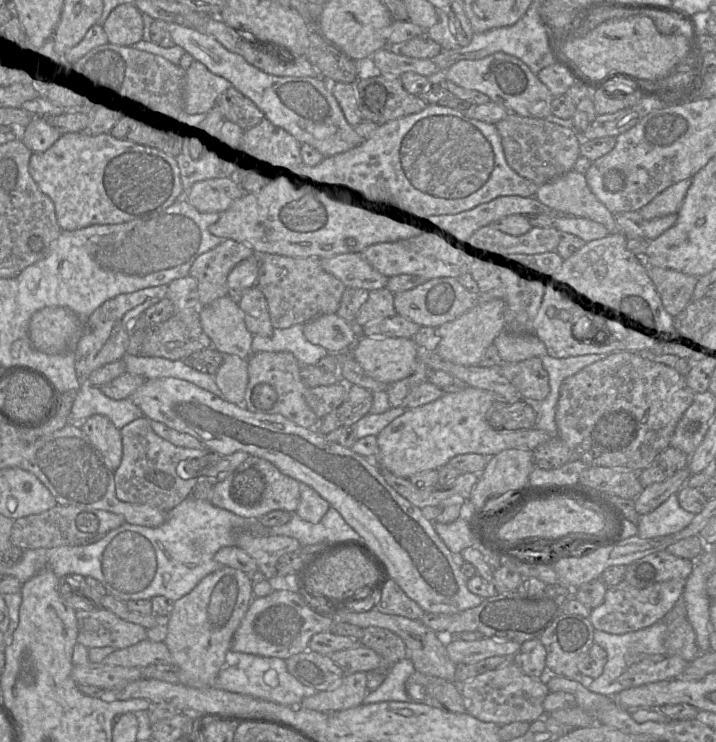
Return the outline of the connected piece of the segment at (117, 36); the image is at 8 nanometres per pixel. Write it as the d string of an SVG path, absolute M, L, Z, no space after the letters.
M125 3L112 10L103 25L108 43L133 46L143 40L144 22L142 13L134 3Z

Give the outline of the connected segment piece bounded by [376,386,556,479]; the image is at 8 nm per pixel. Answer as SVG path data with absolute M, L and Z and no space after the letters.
M467 386L459 392L444 393L428 404L406 409L377 435L379 454L376 465L382 471L409 479L424 471L438 470L457 455L476 453L492 457L506 449L533 451L556 436L537 428L496 431L486 420L486 413L496 400L497 396L490 391L474 387L469 390Z

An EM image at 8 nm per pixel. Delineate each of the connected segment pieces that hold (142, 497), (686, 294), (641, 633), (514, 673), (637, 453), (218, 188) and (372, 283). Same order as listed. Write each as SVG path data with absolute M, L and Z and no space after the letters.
M144 416L131 421L120 429L122 457L120 465L114 471L114 484L116 497L121 501L148 504L164 512L170 512L188 497L191 489L198 482L207 481L214 485L224 480L250 456L246 452L219 454L208 448L194 449L176 446L155 434L150 427L150 420Z
M637 253L637 256L653 281L665 309L676 316L692 300L698 278L670 268L656 266L643 253Z
M664 619L649 627L625 634L610 634L595 630L594 643L598 644L607 653L604 670L596 679L578 675L573 680L579 681L593 693L612 697L628 688L677 677L689 663L668 651L665 646L666 632L667 624Z
M515 663L485 672L459 686L466 712L483 722L500 726L512 722L535 722L545 716L543 702L549 694L545 679L526 675Z
M616 352L603 356L600 360L586 366L576 374L571 375L562 381L555 416L557 436L569 447L571 451L571 460L579 460L587 465L629 469L640 472L646 468L659 453L670 446L670 440L674 430L682 415L692 403L694 394L695 393L686 385L684 376L680 375L669 366L651 362L642 358L635 352Z
M215 177L194 183L184 199L201 213L221 213L239 197L237 186L231 178Z
M346 253L320 260L323 269L339 279L346 288L367 291L382 289L388 278L374 269L361 253Z

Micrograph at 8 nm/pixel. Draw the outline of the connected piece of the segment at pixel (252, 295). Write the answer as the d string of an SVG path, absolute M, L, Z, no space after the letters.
M254 286L236 300L244 314L244 321L252 335L271 336L274 327L271 323L266 299L261 290Z

